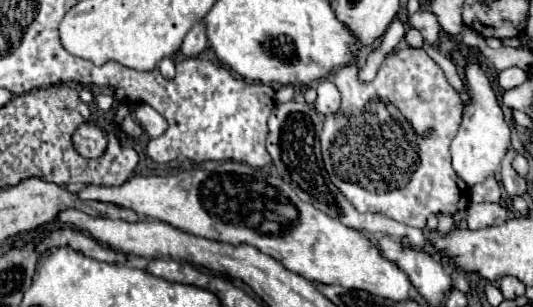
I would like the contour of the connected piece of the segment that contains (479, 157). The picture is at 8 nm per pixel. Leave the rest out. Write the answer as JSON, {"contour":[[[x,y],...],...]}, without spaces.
{"contour":[[[470,61],[464,69],[466,75],[466,89],[470,95],[470,101],[464,103],[462,109],[462,125],[452,139],[450,151],[452,151],[452,165],[454,171],[460,175],[460,179],[472,187],[476,183],[482,183],[486,177],[494,175],[500,169],[500,161],[510,147],[510,127],[504,121],[504,113],[500,109],[500,103],[496,99],[496,93],[492,89],[492,83],[482,69],[478,61]]]}

